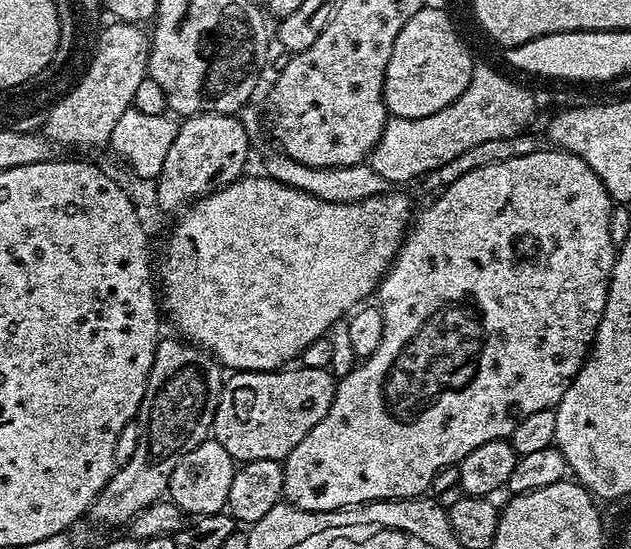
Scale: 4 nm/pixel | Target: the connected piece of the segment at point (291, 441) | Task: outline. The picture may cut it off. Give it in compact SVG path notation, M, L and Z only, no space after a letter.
M292 366L275 372L233 371L229 376L232 377L229 380L227 377L220 389L220 401L214 414L211 435L236 462L260 459L283 461L284 457L292 453L294 446L298 446L298 442L302 442L302 438L306 438L306 434L310 434L310 430L318 426L318 422L322 422L322 418L330 410L337 385L328 368Z

